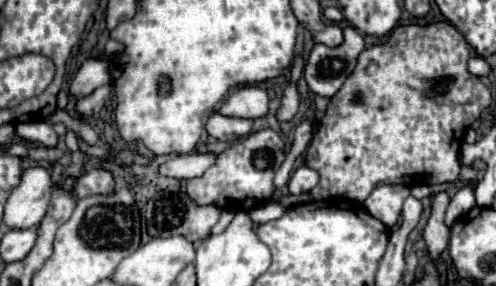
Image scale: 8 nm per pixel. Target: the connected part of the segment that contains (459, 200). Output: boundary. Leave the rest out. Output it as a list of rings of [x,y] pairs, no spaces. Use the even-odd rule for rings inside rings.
[[[468,183],[468,185],[464,185],[464,187],[452,197],[452,201],[450,201],[450,205],[448,205],[448,211],[446,211],[446,223],[448,223],[448,227],[450,227],[460,215],[464,215],[466,211],[470,211],[474,205],[476,205],[474,185]]]

